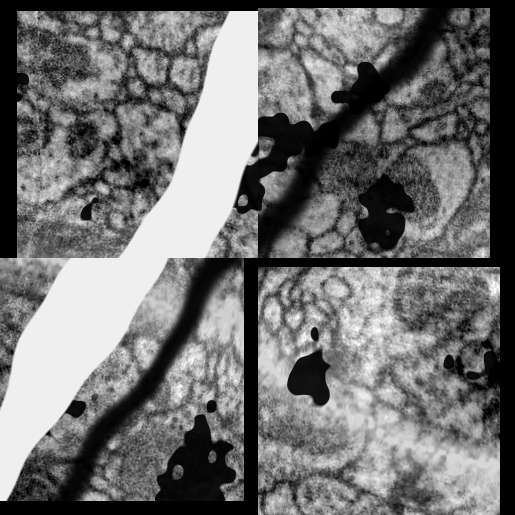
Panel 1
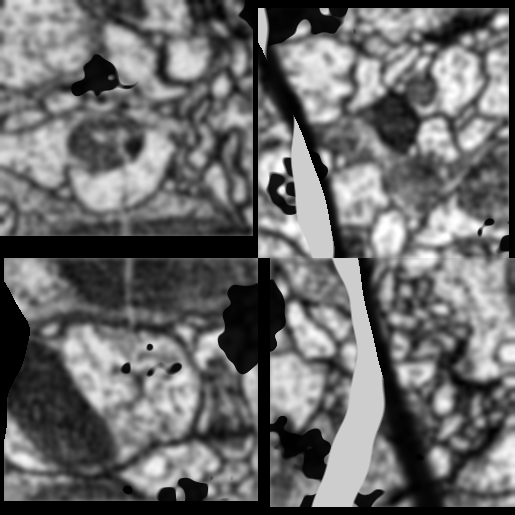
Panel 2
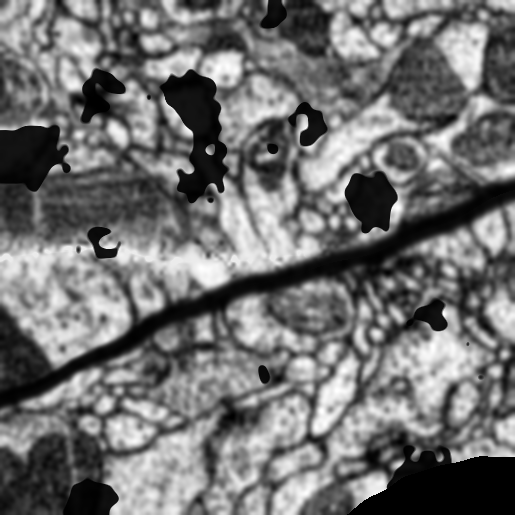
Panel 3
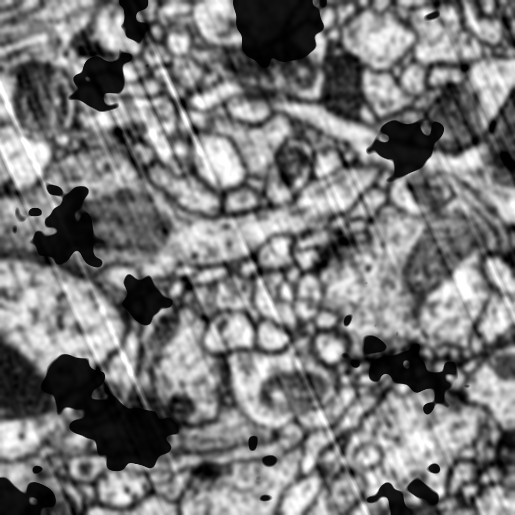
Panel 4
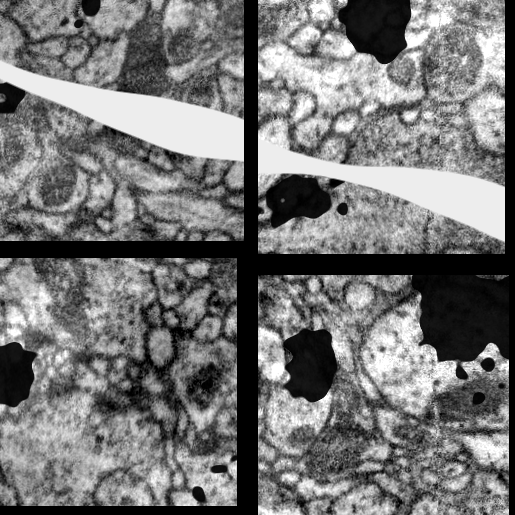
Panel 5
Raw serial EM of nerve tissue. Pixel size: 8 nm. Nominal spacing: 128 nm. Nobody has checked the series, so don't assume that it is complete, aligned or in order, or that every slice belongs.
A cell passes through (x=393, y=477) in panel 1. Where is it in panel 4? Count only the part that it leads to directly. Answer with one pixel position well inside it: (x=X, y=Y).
(x=301, y=495)

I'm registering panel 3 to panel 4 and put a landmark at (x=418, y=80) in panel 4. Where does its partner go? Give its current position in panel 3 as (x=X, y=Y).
(x=385, y=35)

